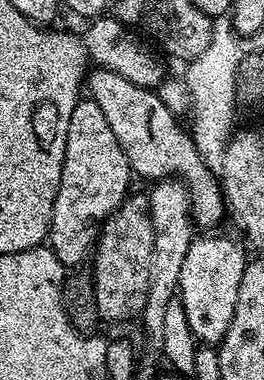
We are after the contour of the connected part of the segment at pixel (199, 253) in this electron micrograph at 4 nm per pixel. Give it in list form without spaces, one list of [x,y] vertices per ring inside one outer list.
[[[205,234],[202,238],[194,239],[192,246],[187,250],[187,258],[183,258],[183,270],[179,270],[179,282],[177,283],[177,290],[182,302],[183,310],[186,311],[187,323],[190,326],[191,334],[194,336],[197,342],[200,342],[205,346],[217,346],[223,337],[227,334],[227,326],[231,326],[231,318],[235,318],[235,302],[239,298],[239,282],[243,278],[243,270],[247,263],[247,255],[245,256],[246,245],[242,243],[240,239],[232,240],[229,236],[213,236],[217,234]]]

